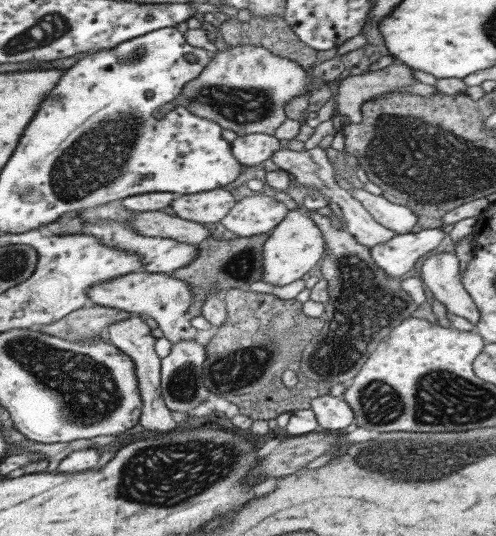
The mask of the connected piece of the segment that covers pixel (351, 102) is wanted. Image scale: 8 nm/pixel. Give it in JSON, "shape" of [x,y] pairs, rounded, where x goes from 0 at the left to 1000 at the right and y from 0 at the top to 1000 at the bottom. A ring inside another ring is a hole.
{"shape":[[[800,116],[760,132],[702,142],[679,157],[677,211],[700,216],[704,226],[724,226],[726,198],[736,188],[839,153],[827,140],[827,127]]]}

